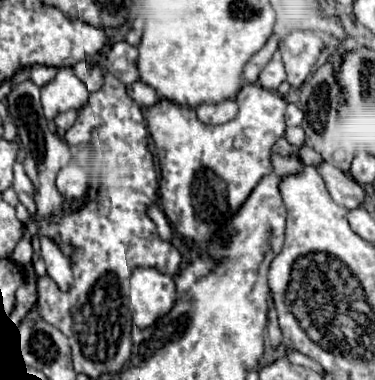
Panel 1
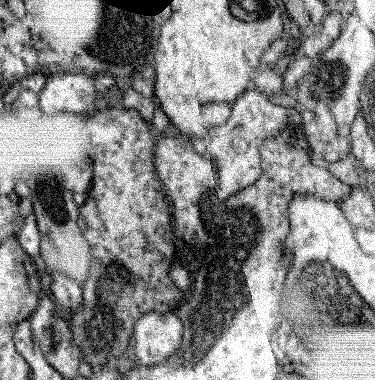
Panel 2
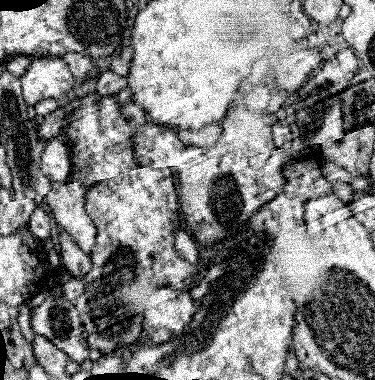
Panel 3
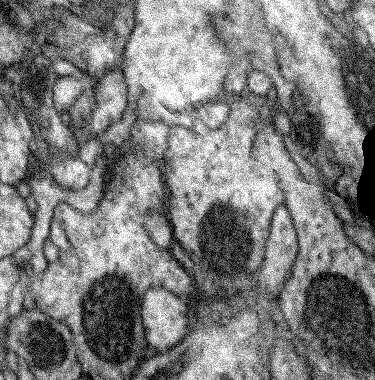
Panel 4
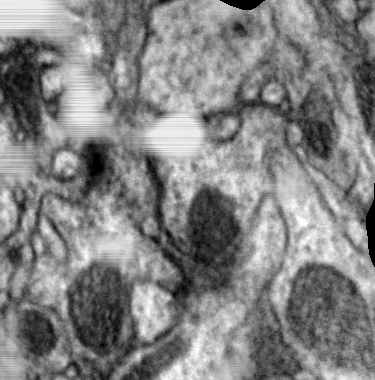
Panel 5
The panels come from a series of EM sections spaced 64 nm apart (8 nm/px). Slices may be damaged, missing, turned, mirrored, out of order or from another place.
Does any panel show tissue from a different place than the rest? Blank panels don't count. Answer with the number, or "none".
none

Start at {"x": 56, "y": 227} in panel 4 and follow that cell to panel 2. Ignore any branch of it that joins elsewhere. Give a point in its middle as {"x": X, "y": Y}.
{"x": 69, "y": 293}

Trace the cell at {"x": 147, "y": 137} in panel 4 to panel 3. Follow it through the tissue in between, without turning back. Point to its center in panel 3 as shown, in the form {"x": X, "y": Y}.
{"x": 134, "y": 112}

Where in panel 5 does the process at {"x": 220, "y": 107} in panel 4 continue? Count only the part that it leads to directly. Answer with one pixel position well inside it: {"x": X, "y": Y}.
{"x": 221, "y": 128}

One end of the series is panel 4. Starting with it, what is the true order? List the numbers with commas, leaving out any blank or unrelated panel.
4, 5, 1, 3, 2

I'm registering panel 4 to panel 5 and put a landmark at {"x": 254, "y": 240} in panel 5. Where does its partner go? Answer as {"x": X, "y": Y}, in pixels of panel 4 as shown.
{"x": 266, "y": 250}

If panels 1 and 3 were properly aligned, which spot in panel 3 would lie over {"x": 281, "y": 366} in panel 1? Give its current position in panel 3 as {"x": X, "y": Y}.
{"x": 299, "y": 379}

